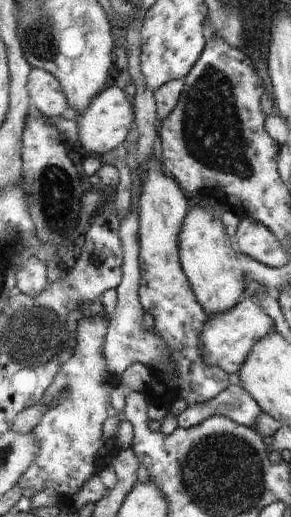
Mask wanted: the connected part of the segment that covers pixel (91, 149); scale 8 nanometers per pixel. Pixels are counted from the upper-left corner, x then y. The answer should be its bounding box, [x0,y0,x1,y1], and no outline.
[75,85,135,158]

